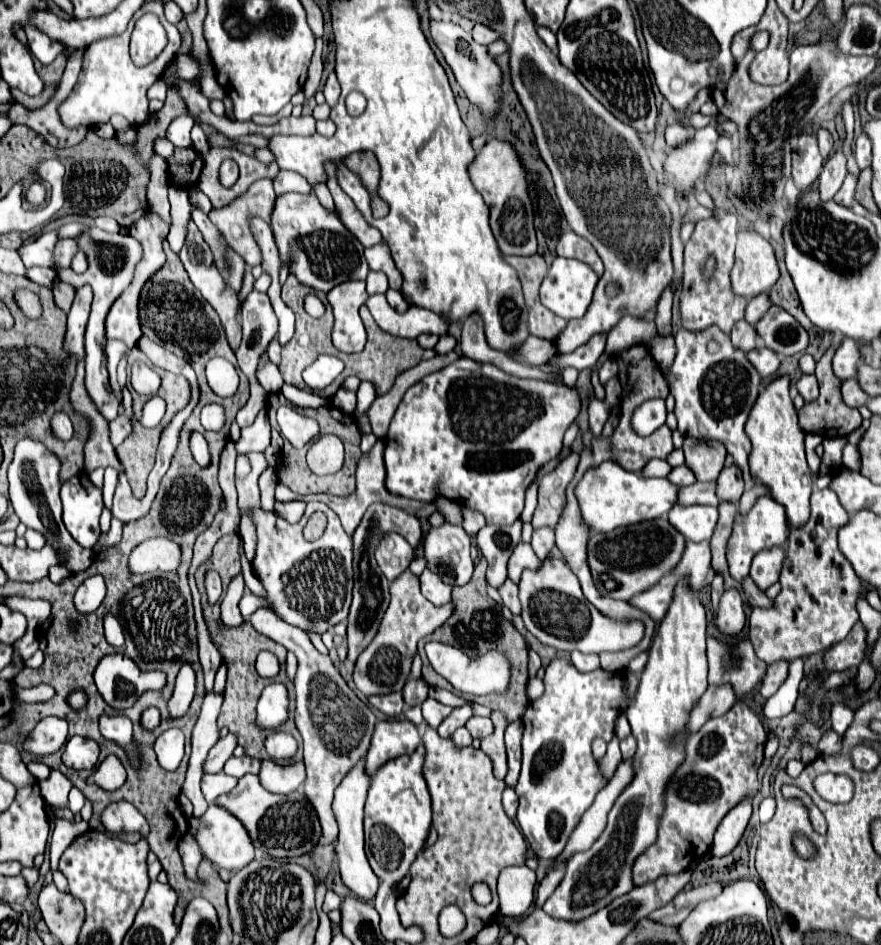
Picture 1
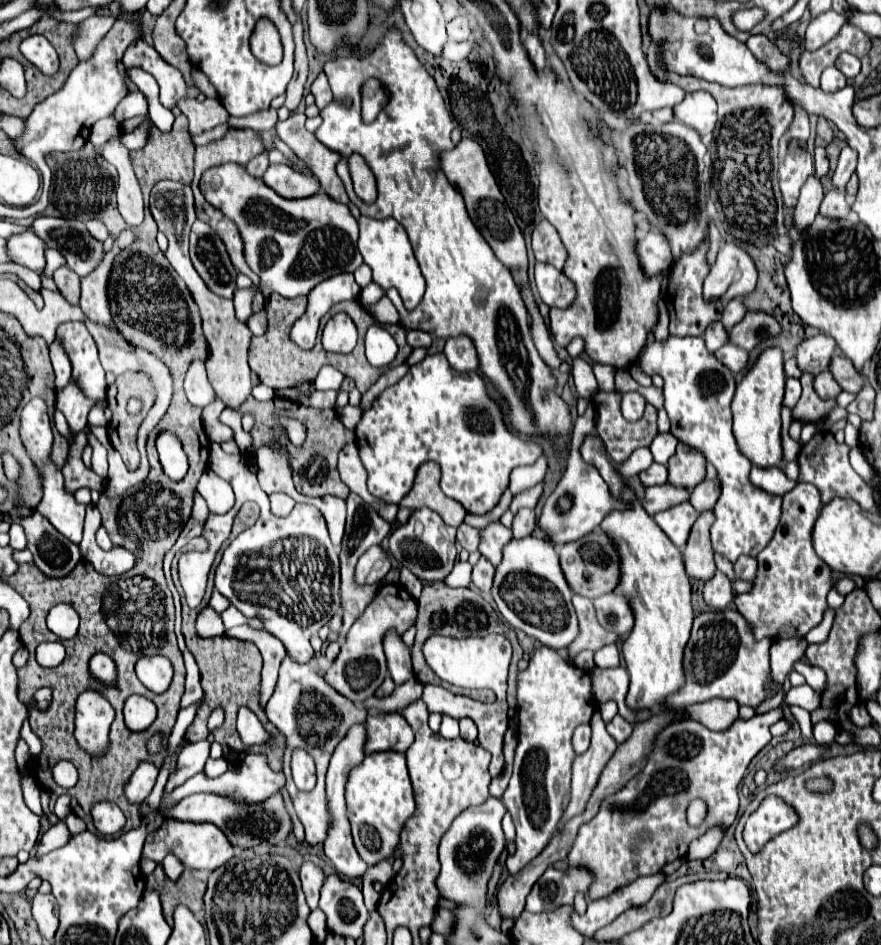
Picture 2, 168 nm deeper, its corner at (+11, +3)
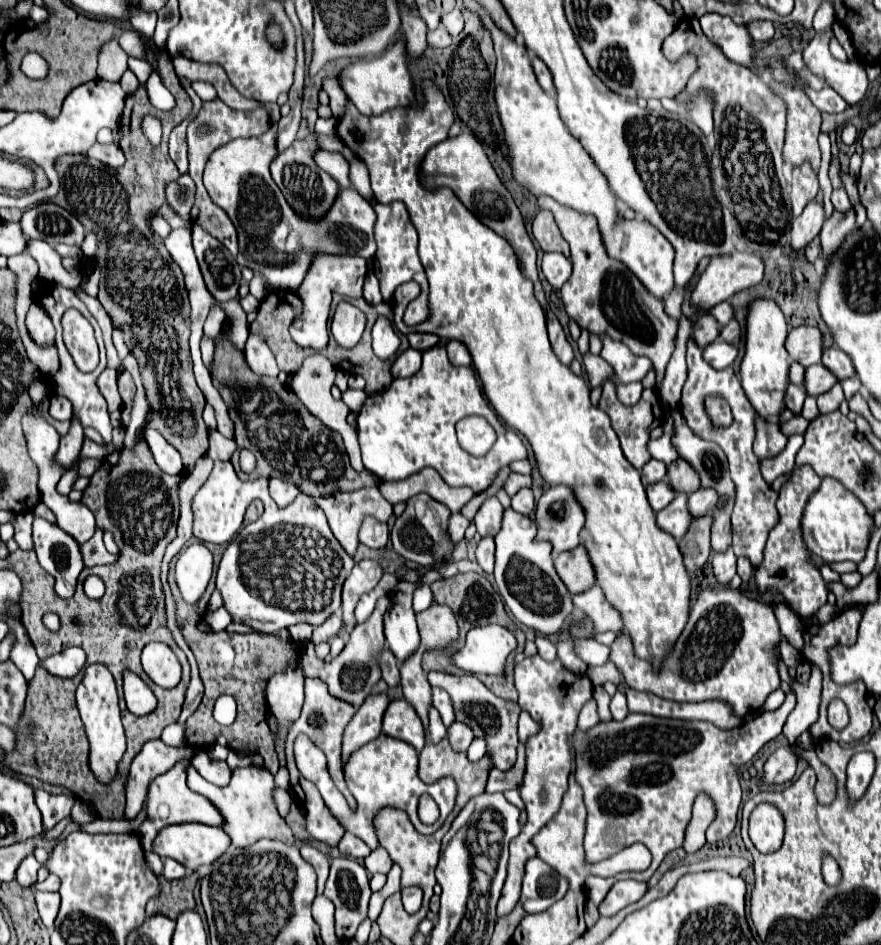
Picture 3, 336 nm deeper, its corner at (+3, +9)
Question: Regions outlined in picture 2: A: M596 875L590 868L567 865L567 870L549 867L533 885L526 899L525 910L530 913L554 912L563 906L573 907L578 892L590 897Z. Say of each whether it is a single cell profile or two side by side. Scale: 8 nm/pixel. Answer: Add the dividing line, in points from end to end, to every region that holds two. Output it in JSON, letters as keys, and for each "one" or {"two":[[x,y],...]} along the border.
{"A":"one"}

